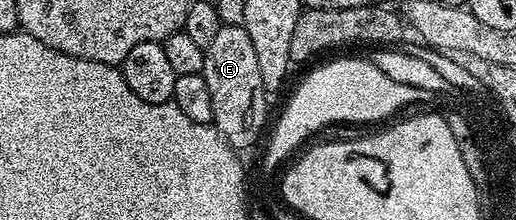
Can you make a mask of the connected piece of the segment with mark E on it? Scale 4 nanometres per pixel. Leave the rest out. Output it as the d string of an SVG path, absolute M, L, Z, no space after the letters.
M220 25L213 43L203 50L203 78L209 87L209 99L213 102L213 119L219 120L223 138L236 151L252 148L252 137L259 129L263 118L263 98L261 70L257 64L257 54L249 39L249 31L243 25Z

